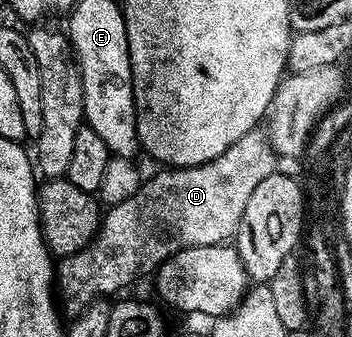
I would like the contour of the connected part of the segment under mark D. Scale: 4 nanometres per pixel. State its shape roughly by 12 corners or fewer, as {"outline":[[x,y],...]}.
{"outline":[[262,130],[167,167],[57,263],[71,317],[190,247],[234,240],[276,174]]}

